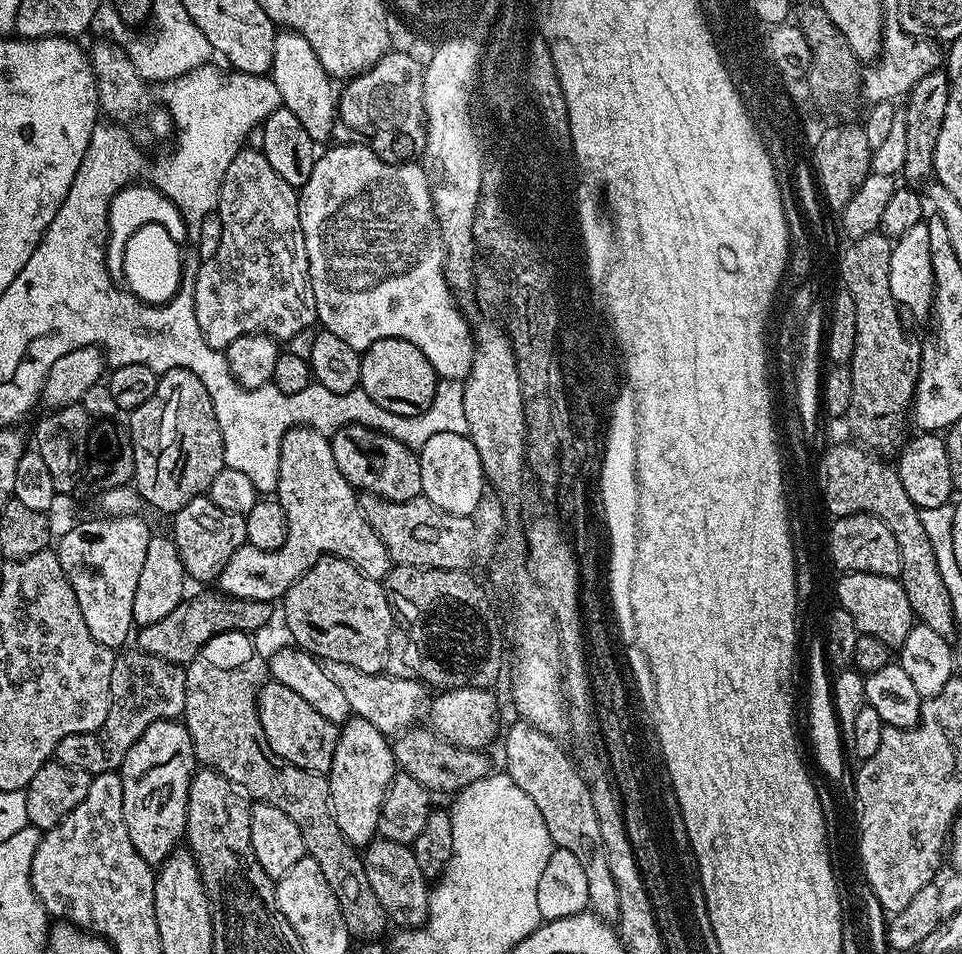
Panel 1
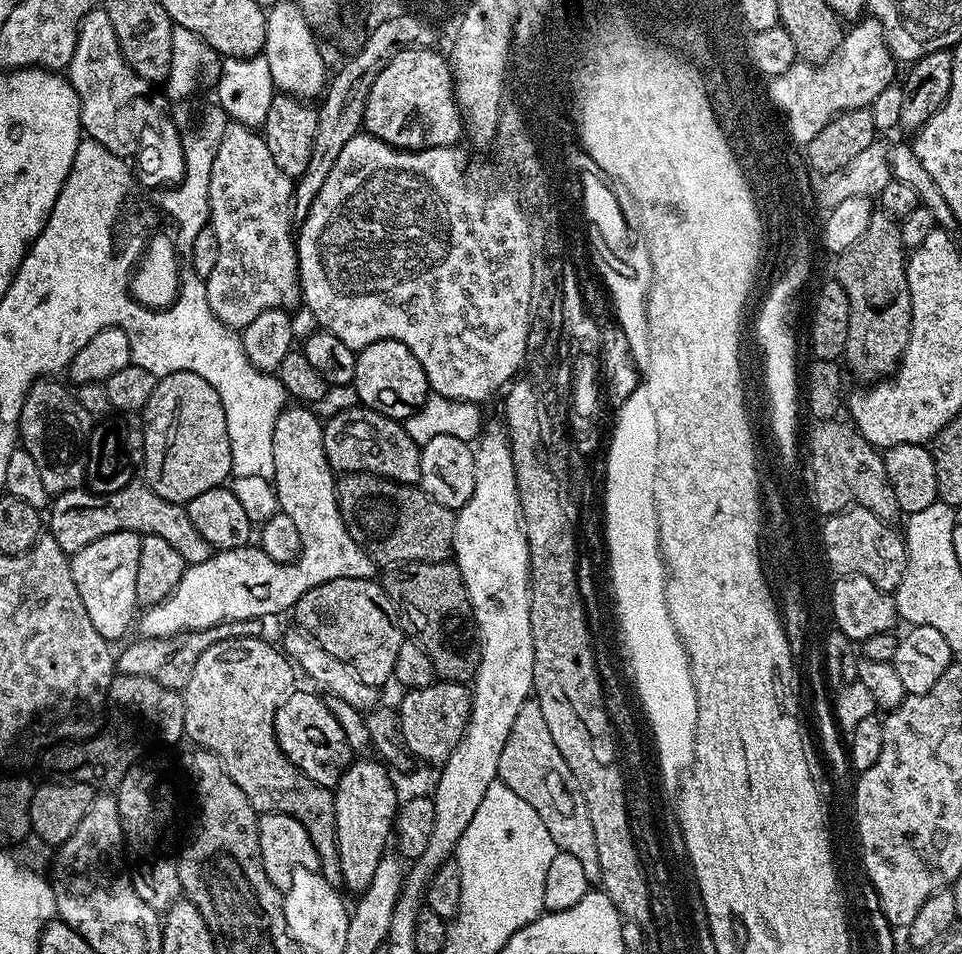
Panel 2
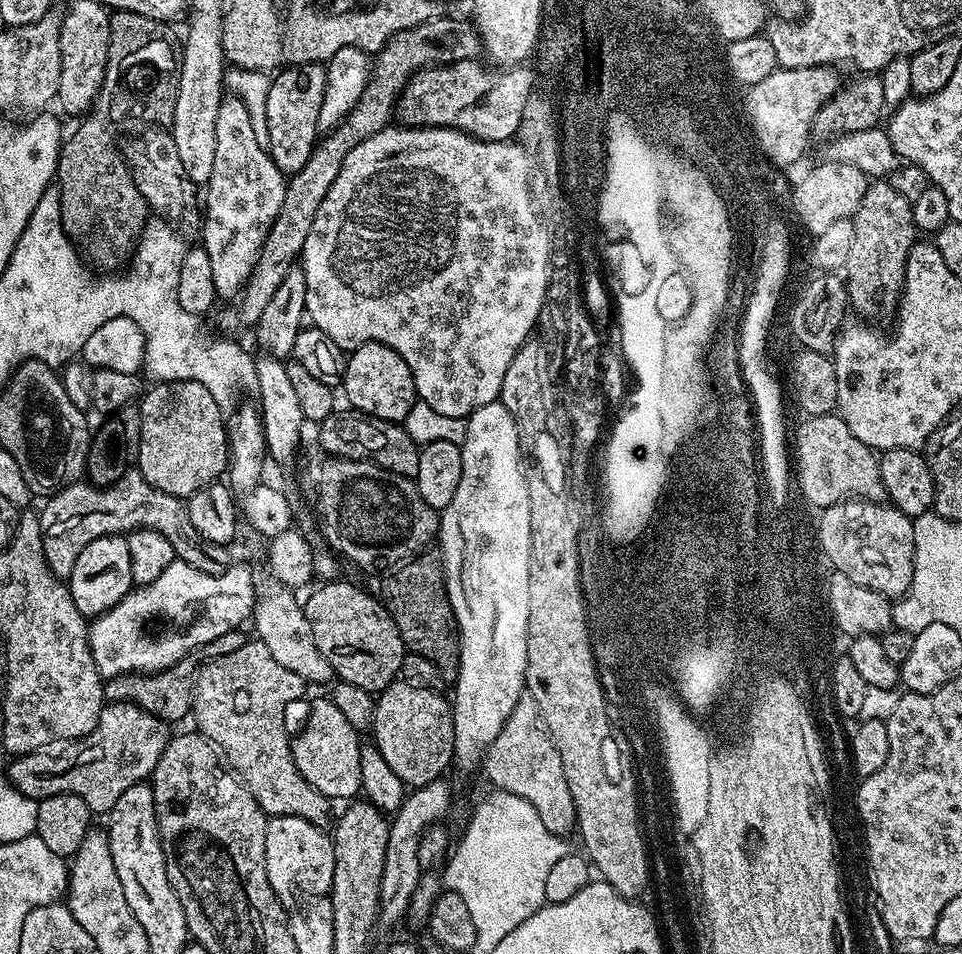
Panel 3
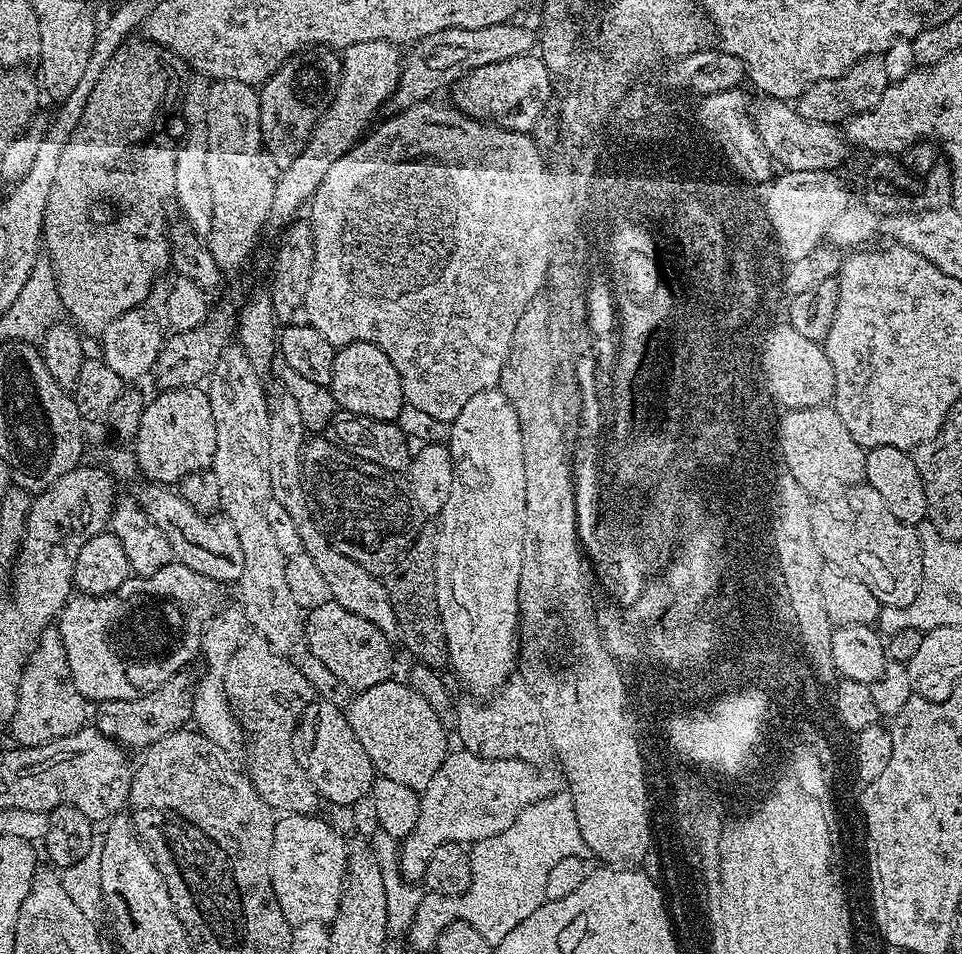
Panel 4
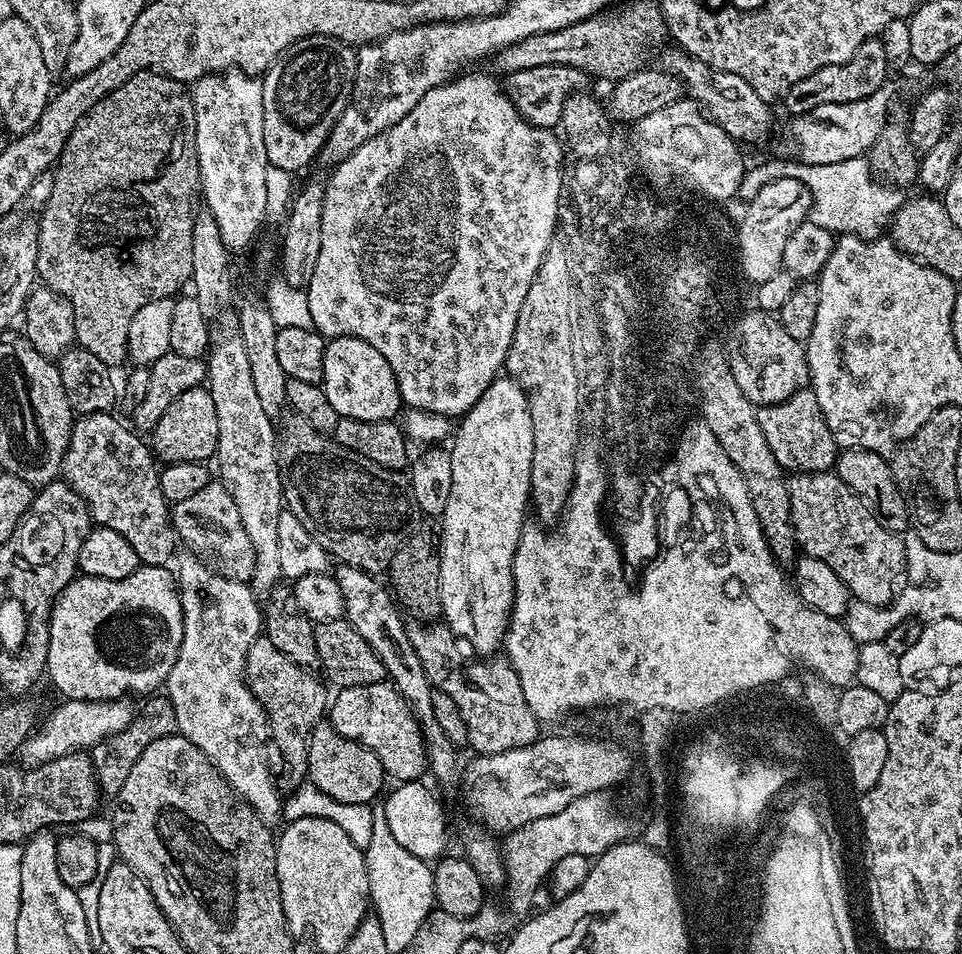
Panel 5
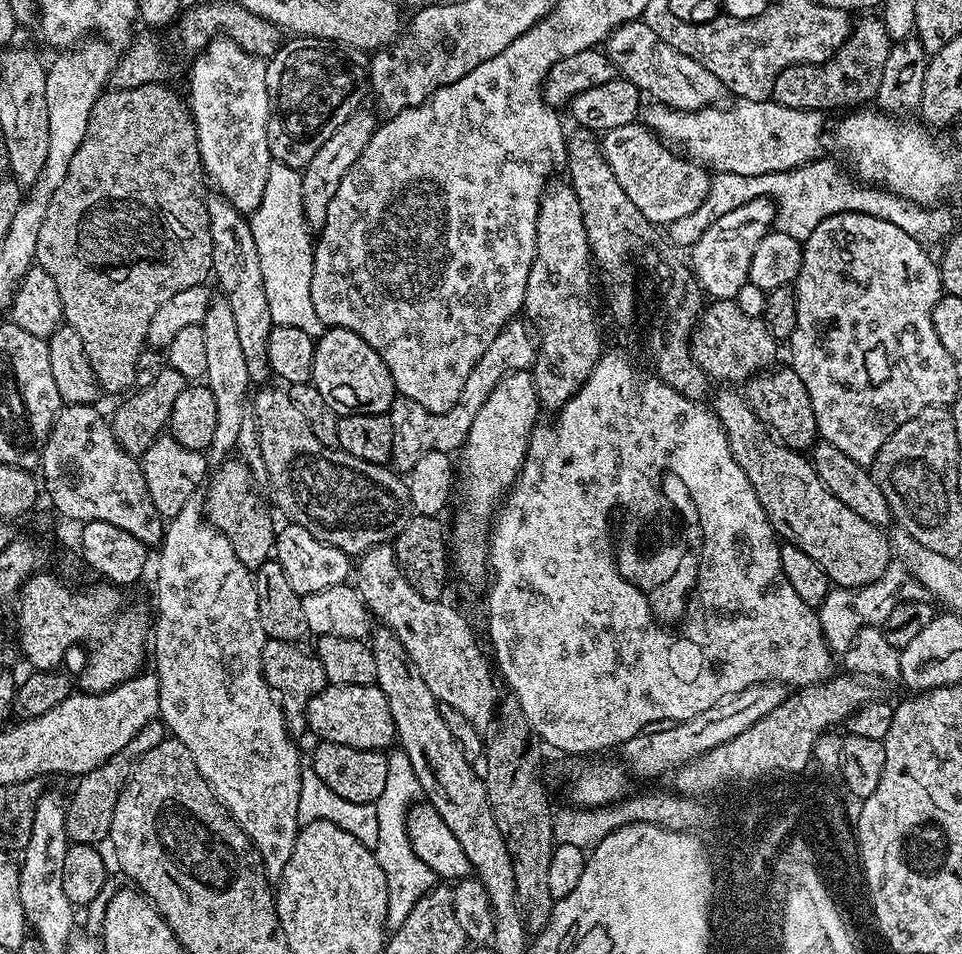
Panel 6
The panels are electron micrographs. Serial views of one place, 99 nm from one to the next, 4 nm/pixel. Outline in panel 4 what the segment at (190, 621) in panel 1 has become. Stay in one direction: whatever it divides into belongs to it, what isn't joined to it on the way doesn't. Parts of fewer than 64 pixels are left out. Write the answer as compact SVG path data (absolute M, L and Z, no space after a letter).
M177 674L171 676L158 690L150 690L142 698L133 700L105 700L94 712L94 726L103 736L123 746L125 749L149 748L154 742L166 738L166 734L174 734L185 727L184 723L192 720L192 694L193 685L188 685L187 675Z

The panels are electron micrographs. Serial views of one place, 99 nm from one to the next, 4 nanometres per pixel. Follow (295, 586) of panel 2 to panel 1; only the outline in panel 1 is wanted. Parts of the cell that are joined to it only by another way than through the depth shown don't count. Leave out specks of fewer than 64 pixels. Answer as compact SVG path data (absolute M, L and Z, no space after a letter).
M303 427L292 428L284 435L274 496L286 514L286 542L273 552L247 546L238 549L218 577L219 591L243 600L276 602L324 556L348 560L371 580L383 582L388 577L394 561L382 538L378 538L370 522L366 522L357 489L342 478L342 470L334 463L331 439L325 433Z

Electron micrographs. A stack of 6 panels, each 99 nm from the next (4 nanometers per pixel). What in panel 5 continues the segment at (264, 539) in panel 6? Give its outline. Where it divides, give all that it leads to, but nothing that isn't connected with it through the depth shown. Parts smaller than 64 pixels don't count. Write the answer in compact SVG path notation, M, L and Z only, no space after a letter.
M209 482L190 498L175 501L170 508L172 524L181 545L196 554L216 552L215 563L219 571L231 580L251 581L254 574L256 551L254 542L250 542L246 534L246 526L242 526L242 514L238 514L238 506L230 494L227 484L223 482Z

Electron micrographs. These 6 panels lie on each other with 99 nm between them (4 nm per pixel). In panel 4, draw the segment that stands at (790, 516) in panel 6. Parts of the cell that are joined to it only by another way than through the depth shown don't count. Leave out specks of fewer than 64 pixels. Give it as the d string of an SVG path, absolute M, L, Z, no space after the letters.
M861 482L845 487L843 490L833 491L825 500L816 500L812 506L812 529L814 530L814 542L818 546L821 557L831 567L845 572L847 576L858 578L866 586L870 586L870 594L878 598L878 602L884 607L910 606L914 598L918 598L918 590L922 586L922 543L921 533L913 525L903 524L894 514L890 514L890 508L878 490L874 490L867 482Z

